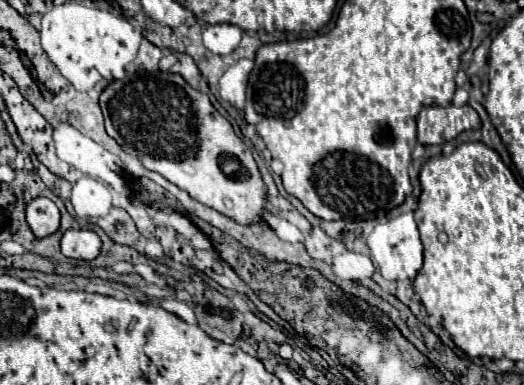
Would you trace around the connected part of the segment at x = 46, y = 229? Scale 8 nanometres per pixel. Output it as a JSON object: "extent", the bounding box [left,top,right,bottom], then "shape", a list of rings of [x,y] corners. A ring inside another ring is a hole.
{"extent":[25,197,59,237],"shape":[[[35,197],[25,207],[25,219],[35,237],[47,237],[59,229],[59,209],[47,197]]]}

